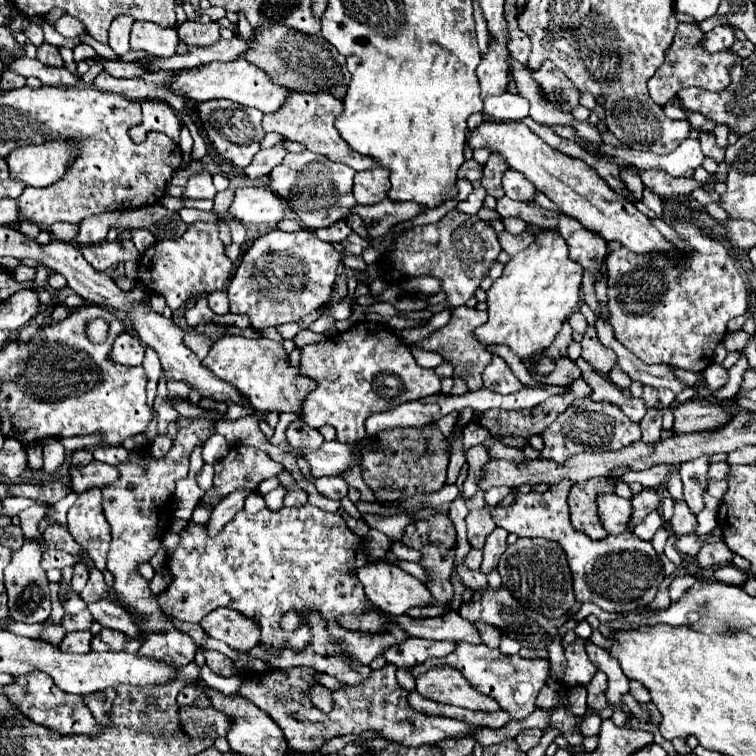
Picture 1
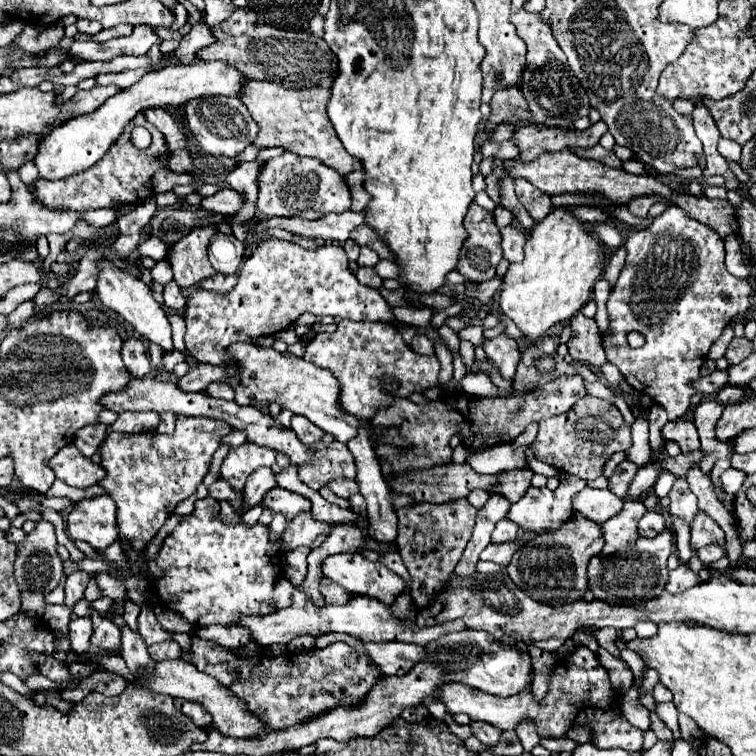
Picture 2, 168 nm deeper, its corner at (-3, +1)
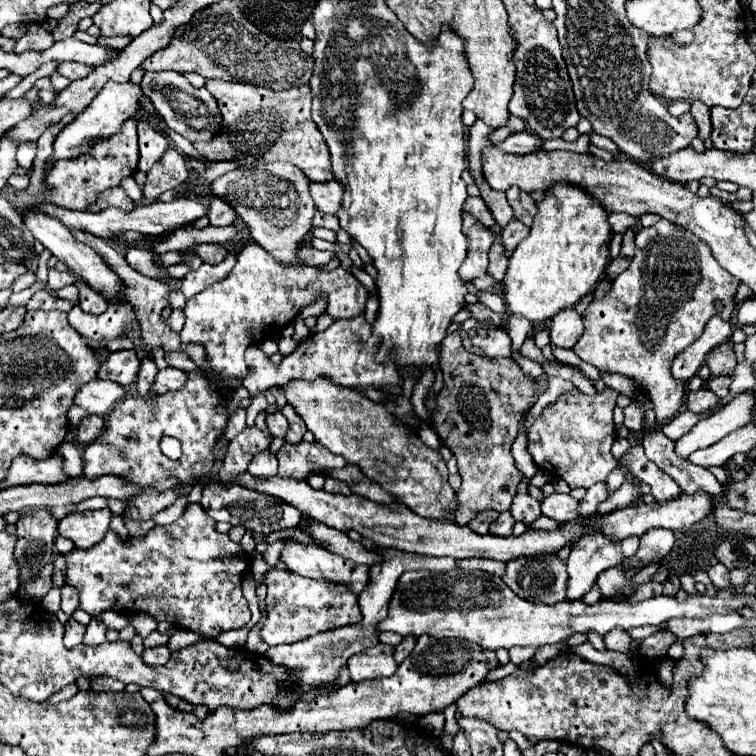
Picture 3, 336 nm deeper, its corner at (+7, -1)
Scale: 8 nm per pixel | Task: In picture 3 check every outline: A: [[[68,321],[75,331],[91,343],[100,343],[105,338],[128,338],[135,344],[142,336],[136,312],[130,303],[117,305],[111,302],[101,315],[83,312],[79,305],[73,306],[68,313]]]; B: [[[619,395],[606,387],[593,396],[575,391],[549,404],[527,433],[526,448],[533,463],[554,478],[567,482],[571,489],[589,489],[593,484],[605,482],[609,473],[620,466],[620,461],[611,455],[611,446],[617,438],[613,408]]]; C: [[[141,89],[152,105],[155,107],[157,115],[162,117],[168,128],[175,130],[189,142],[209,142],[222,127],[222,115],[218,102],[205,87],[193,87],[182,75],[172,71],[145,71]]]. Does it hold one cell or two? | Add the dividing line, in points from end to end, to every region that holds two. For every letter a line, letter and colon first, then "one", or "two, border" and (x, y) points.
A: one
B: one
C: one

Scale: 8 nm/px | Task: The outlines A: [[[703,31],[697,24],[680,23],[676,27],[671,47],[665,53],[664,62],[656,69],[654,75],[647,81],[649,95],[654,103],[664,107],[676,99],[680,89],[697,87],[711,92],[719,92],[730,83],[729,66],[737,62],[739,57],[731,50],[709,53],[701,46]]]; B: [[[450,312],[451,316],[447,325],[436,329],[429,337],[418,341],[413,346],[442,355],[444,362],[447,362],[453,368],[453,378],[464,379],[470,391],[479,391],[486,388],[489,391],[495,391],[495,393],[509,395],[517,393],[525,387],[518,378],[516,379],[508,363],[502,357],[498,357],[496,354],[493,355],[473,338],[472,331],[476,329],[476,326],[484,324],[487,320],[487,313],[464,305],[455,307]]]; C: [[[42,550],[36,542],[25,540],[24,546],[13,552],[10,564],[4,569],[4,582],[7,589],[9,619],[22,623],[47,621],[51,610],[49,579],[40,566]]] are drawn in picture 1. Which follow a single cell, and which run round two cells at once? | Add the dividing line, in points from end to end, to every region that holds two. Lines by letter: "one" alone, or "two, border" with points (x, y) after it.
A: one
B: two, border (494, 355), (481, 374), (483, 387)
C: one

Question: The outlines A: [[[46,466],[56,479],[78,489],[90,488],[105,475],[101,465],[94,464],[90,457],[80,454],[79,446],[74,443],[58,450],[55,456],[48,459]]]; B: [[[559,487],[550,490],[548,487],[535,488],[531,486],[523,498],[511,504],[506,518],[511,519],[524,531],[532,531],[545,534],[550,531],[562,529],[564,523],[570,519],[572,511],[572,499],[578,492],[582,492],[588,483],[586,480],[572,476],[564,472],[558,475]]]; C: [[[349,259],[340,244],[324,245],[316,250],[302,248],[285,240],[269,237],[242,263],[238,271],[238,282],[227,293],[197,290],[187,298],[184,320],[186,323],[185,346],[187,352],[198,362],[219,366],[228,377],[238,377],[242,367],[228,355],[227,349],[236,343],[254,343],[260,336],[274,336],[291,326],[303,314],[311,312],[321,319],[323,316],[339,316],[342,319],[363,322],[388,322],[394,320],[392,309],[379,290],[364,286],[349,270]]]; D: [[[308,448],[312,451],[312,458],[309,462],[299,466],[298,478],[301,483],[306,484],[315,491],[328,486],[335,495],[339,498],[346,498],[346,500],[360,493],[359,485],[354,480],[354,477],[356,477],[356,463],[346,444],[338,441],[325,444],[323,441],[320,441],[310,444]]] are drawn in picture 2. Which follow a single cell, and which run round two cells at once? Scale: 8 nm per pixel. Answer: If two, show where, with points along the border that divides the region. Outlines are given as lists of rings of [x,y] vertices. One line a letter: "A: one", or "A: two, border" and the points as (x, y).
A: one
B: one
C: one
D: two, border (353, 479), (337, 477), (332, 479), (328, 485)

